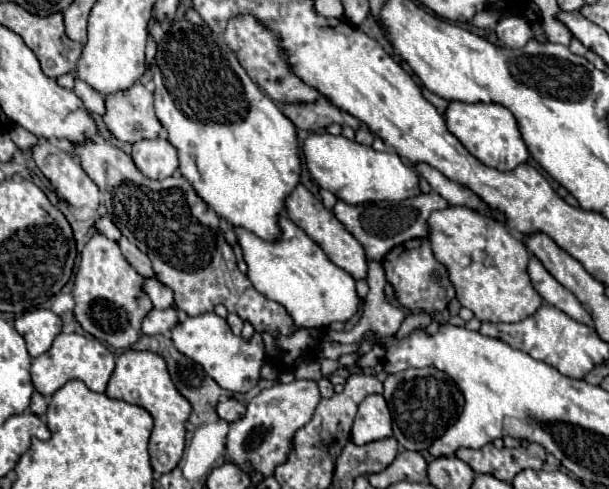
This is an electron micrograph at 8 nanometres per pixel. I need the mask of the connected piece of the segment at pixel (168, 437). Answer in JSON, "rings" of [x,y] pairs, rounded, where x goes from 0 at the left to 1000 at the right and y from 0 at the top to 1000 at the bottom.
{"rings":[[[205,718],[189,738],[189,759],[176,783],[176,812],[182,816],[202,816],[209,824],[228,828],[241,836],[251,853],[251,885],[245,898],[245,935],[248,955],[258,967],[278,967],[291,955],[294,939],[300,935],[304,918],[304,861],[314,849],[314,828],[304,820],[304,812],[287,796],[274,746],[264,726],[248,718]]]}

